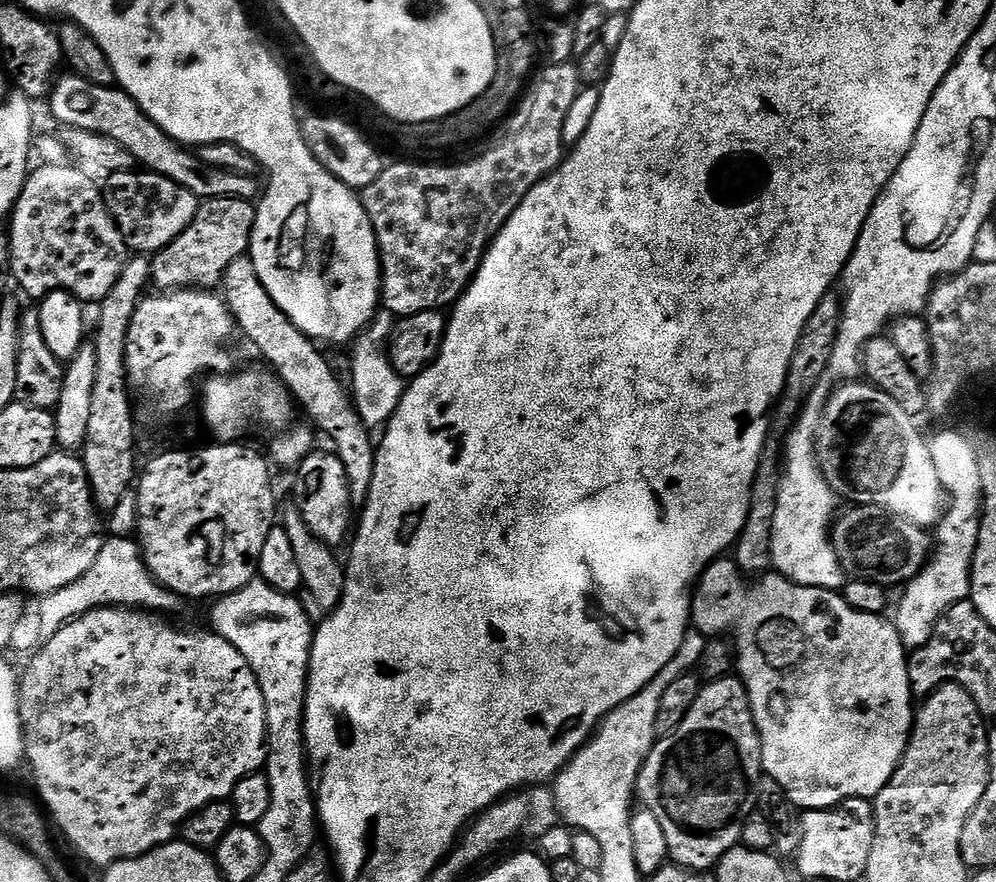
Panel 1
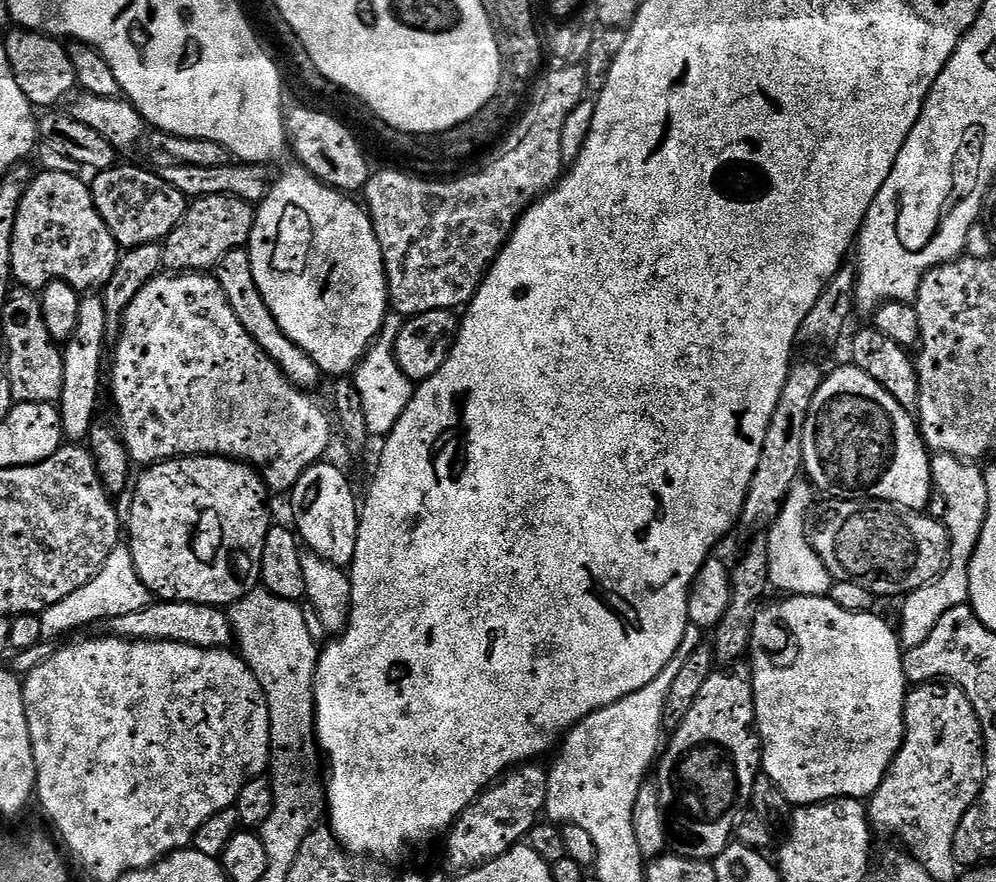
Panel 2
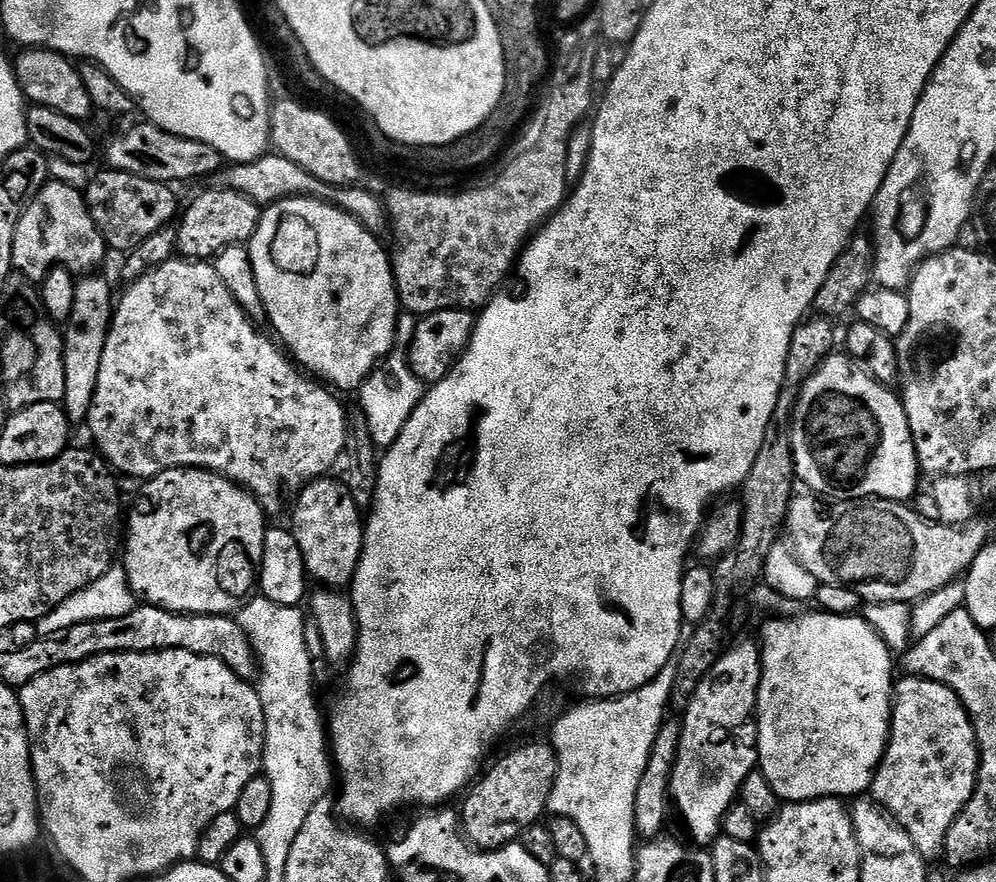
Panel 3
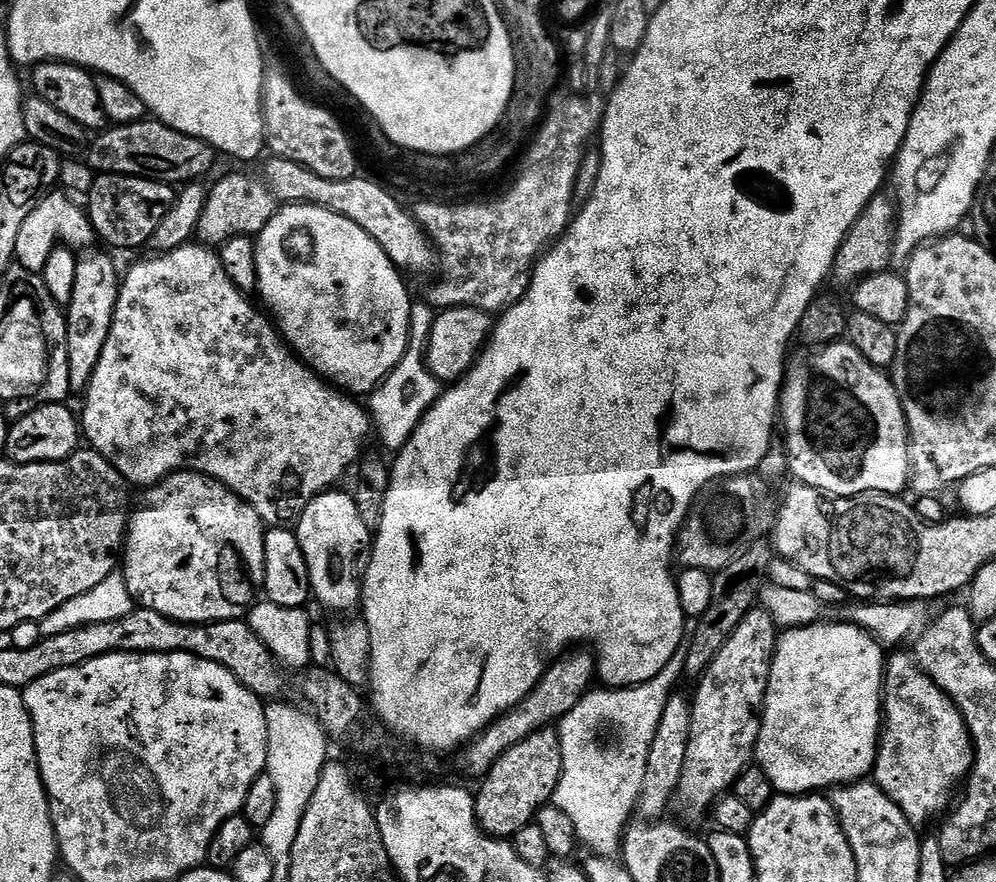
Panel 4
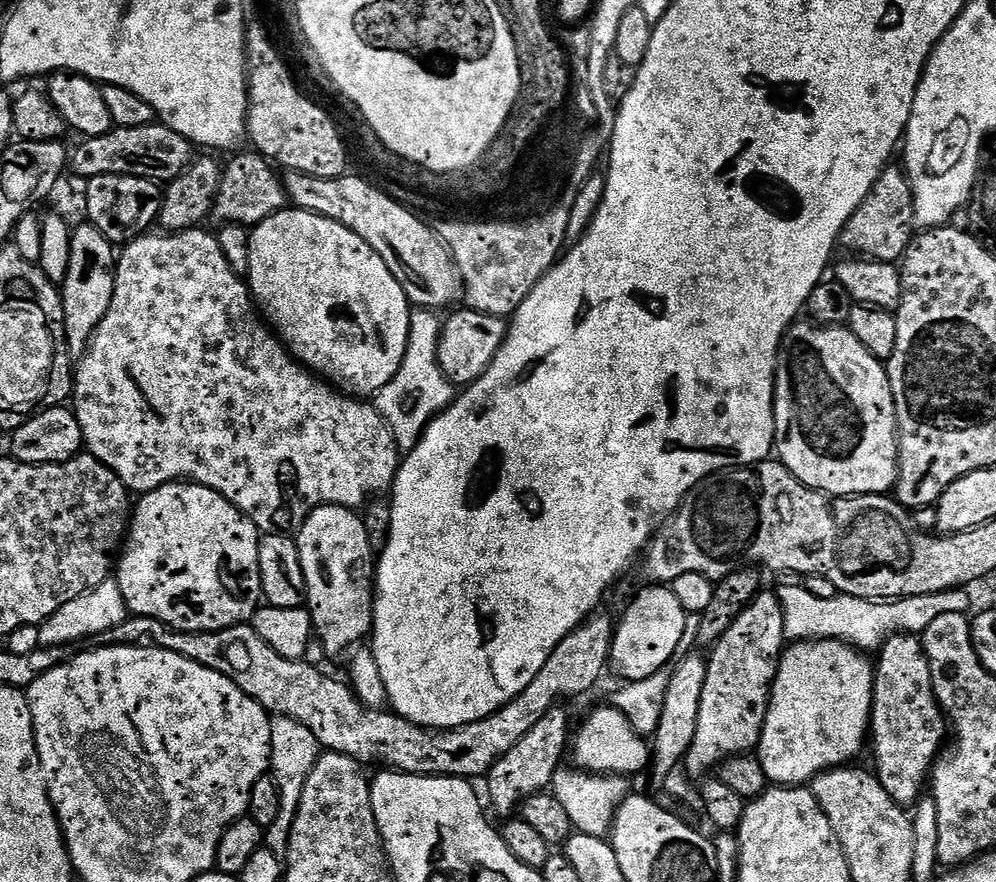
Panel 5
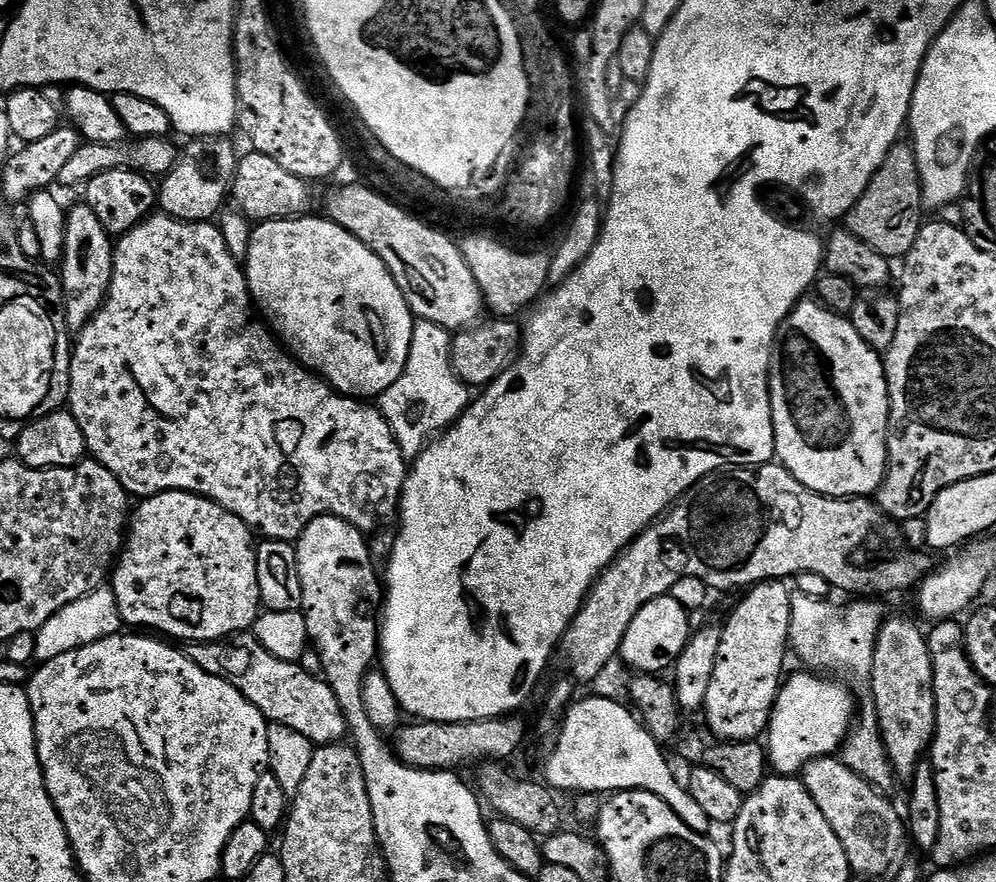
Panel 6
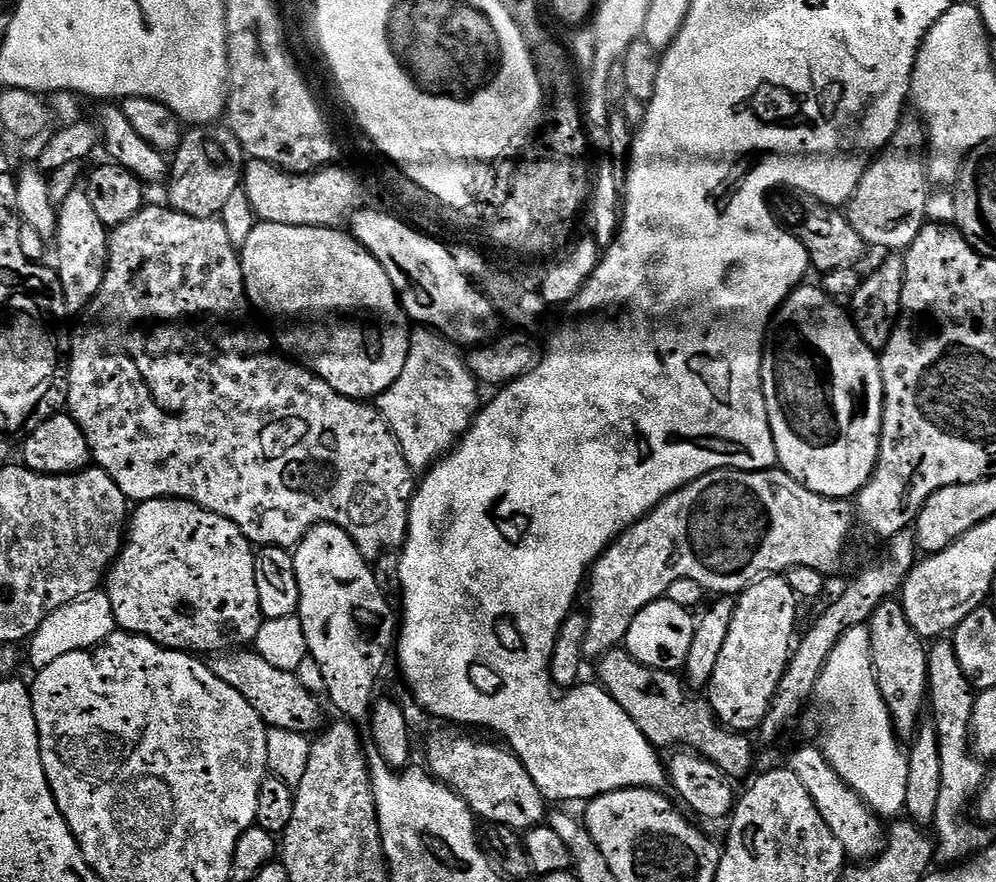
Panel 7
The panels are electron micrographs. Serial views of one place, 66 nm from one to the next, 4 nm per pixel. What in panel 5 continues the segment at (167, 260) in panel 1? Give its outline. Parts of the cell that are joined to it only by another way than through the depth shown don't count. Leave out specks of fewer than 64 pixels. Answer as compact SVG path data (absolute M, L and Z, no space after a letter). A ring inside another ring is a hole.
M247 151L226 164L220 177L220 189L216 205L212 207L212 216L224 220L220 222L225 225L255 226L286 208L286 189L281 173L259 152Z

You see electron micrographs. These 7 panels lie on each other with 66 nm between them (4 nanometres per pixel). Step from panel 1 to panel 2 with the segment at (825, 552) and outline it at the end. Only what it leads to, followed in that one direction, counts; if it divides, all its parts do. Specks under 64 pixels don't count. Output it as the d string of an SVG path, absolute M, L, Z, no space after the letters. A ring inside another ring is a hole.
M796 483L784 505L781 505L780 517L767 529L766 539L770 558L768 582L773 589L777 588L780 591L777 593L789 596L828 596L832 591L834 583L832 575L826 570L822 558L818 558L818 554L812 549L810 520L808 524L812 496L814 497L813 489L807 483Z

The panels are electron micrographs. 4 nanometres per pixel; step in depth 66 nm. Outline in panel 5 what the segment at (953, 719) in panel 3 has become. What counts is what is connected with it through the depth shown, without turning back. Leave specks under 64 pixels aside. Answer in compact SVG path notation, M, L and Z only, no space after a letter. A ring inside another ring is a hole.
M915 635L891 636L879 649L879 656L880 661L877 659L874 664L870 725L871 739L876 739L874 771L894 802L912 806L929 783L932 769L945 747L944 739L947 736L949 739L950 725L934 694L923 643Z

